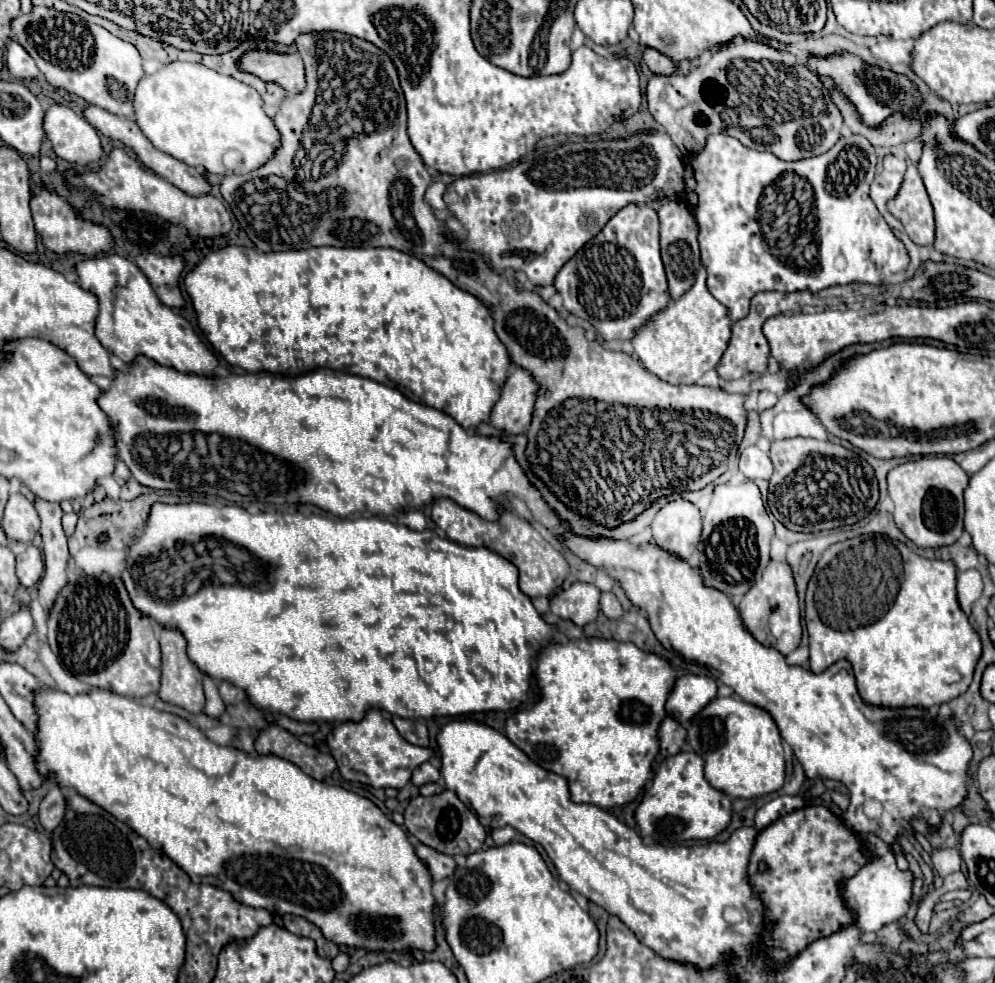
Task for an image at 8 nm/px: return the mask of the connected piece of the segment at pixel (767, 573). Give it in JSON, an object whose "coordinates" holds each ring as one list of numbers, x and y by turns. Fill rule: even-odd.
{"coordinates":[[772,560,766,566,762,578,754,582,754,586,746,592,738,610,744,620,744,626,764,646,772,646,784,656,788,656,800,644,800,638,802,638,800,604,798,604,798,592,796,592,796,582,794,582,790,564]]}

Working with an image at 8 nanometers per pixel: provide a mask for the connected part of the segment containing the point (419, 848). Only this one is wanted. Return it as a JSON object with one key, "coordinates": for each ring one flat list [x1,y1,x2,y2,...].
{"coordinates":[[416,844,416,854,428,864,432,880,450,878,454,874,454,870,456,870,456,862,452,860,452,856,436,852,434,848,428,848,424,844]]}

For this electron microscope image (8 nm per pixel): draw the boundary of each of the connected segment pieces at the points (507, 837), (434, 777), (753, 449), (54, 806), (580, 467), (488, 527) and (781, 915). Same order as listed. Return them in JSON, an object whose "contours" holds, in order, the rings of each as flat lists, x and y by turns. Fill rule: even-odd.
{"contours":[[[504,826,504,828,498,828,498,830,492,830,492,840,496,846,504,846,508,842,512,842,516,836,516,830,510,828,510,826]],[[430,762,420,764,420,766,414,770,414,774,412,774,412,782,414,782,416,786,428,784,428,782,438,782,438,778,440,778,440,770,434,768]],[[748,446,740,452,740,472,750,478,764,478,768,480,772,476,772,462,766,452,762,452,758,446]],[[52,782,48,788,48,796,40,804,40,822,48,834,62,822,64,812,66,812,66,794,58,786,58,782]],[[342,32,300,34,296,38,296,50,300,54,282,54,276,50,248,50,236,62,242,72,254,74,264,82,274,82,290,94,282,102,282,108,274,118,274,124,282,134,280,152,276,152,276,156,258,170,252,170,244,176,226,176,220,182,222,198,230,204,236,220,260,252,278,252,290,248,300,250,308,246,390,246,424,260,430,268,452,280,452,284,480,298,488,306,496,324,496,334,508,348,512,362,532,372,532,376,540,384,540,396,536,400,526,448,526,458,530,460,534,474,542,478,544,484,548,484,554,492,560,492,562,502,570,504,584,516,592,516,604,526,618,526,620,522,632,518,632,514,642,512,658,496,680,490,700,490,706,484,714,482,722,472,726,472,730,460,738,456,738,446,744,438,744,428,748,422,748,412,744,408,746,394,728,394,722,388,708,388,696,384,674,386,660,380,658,376,648,372,638,358,620,350,606,350,598,340,590,342,586,338,584,328,568,326,566,318,562,318,536,292,520,290,518,286,510,284,504,274,494,272,486,256,462,248,454,234,446,230,446,220,438,220,434,208,424,200,424,194,428,186,434,184,434,178,428,174,426,164,408,140,406,104,392,60,388,60,388,56,380,52,374,44],[270,176,278,176,284,180,274,180,272,184,272,180,266,180],[286,180,300,186,302,192,308,196,310,204,296,204,294,196,286,196,286,188,280,188,280,182,286,184],[250,182,258,182,258,188,248,188],[308,220,318,220,314,222,316,226,312,230,310,240],[574,398,586,398,592,402,570,402],[644,410,688,412,688,416,680,416,684,418,682,422,658,424,648,422,648,418,642,418],[622,426,630,426,634,434,634,440,630,444,642,444,642,438,660,438,660,454,656,456,658,472,650,472,648,476,646,472,642,472,644,490,640,498,630,504,630,508,618,508,618,488,612,488,610,472,606,468,606,458,612,458,612,454,606,454,606,446,620,446,618,442,622,442,622,438,606,436,622,436],[588,496,594,498,594,506,590,506]],[[440,498,432,504,432,520,448,534,452,542,462,546,492,548,494,552,502,554,512,564,516,564,516,568,520,570,520,590,530,598,552,594,562,586,564,578,568,576,568,562,564,560,564,556,550,542,546,542,544,536,530,522,522,520,512,512,500,514,498,522,488,522,476,516,474,512,460,508,456,502,448,498]],[[804,806,800,810,794,810,788,816,782,816,780,820,772,822,758,834,750,856,748,876,752,886,760,890,762,900,768,908,766,920,770,928,768,932,764,932,762,942,776,962,788,962,792,956,796,956,796,952,806,948,810,942,818,940,822,932,834,934,854,922,854,914,842,898,842,884,866,866,868,856,862,848,864,846,860,836,846,828,844,822,826,806]]]}

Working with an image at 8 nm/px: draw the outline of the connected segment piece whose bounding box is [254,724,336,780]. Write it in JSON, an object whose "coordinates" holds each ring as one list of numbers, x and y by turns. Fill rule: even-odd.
{"coordinates":[[270,724,268,728,264,728,258,734,254,746,258,754,274,754,284,760,290,760,316,780,324,780,336,768,336,760,330,754,306,746,294,734,280,728,278,724]]}

